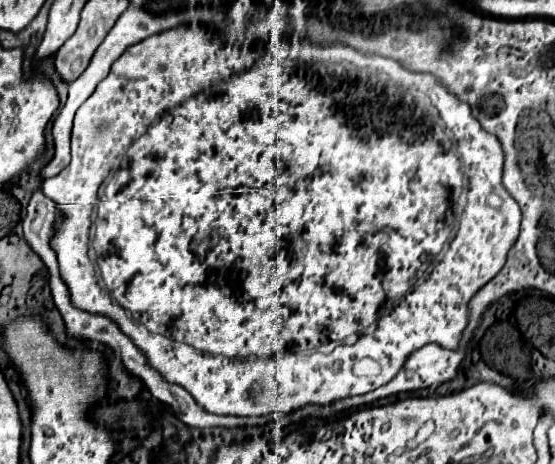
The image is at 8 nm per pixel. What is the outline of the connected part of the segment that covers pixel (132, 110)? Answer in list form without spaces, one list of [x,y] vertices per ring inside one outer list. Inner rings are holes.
[[[181,24],[179,28],[149,36],[147,40],[133,44],[113,62],[109,76],[99,82],[95,92],[83,102],[83,106],[75,114],[73,128],[71,128],[69,166],[63,168],[57,176],[47,178],[43,182],[43,192],[57,204],[59,216],[55,222],[51,248],[57,254],[59,274],[61,280],[67,282],[69,296],[75,308],[91,314],[111,316],[111,320],[119,324],[119,330],[127,334],[133,340],[133,344],[147,356],[151,368],[155,368],[169,384],[177,384],[185,388],[203,410],[219,416],[267,416],[267,414],[289,414],[307,404],[327,406],[347,396],[367,394],[387,384],[391,378],[395,378],[397,372],[407,362],[407,358],[411,356],[411,352],[423,348],[425,344],[439,344],[441,348],[447,350],[457,348],[461,334],[469,322],[469,300],[491,278],[497,276],[497,272],[503,268],[507,260],[507,252],[511,250],[511,246],[519,236],[521,210],[501,182],[503,160],[505,156],[497,136],[485,132],[481,124],[473,118],[469,104],[457,100],[457,96],[453,96],[443,86],[443,82],[431,72],[407,70],[401,62],[393,58],[363,54],[339,42],[331,46],[317,46],[305,38],[287,40],[283,42],[279,54],[275,52],[273,40],[265,46],[253,44],[241,48],[237,44],[227,44],[221,38],[221,34],[215,32],[213,26]],[[103,180],[105,180],[103,194],[99,196],[99,204],[97,204],[97,190]],[[95,204],[97,204],[97,218],[93,222],[95,236],[91,240],[91,250],[95,254],[93,258],[95,264],[99,266],[99,276],[107,292],[101,290],[97,282],[95,266],[89,258],[89,226],[91,226],[89,218]],[[131,316],[135,316],[135,320],[151,320],[151,332],[163,332],[163,334],[151,334],[143,324],[135,322]],[[369,332],[371,336],[359,336],[359,340],[351,346],[339,344],[329,354],[317,350],[325,342],[343,342],[349,334],[369,335]],[[299,350],[303,352],[317,350],[317,352],[301,356]],[[361,358],[377,360],[381,372],[375,376],[353,374],[353,366]]]

